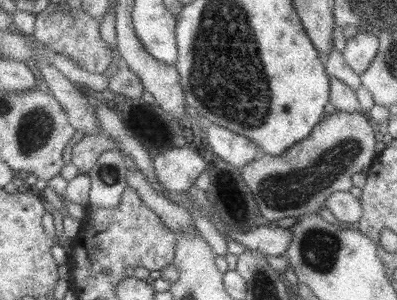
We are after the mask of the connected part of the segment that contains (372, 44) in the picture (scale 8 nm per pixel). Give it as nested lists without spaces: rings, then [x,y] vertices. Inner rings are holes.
[[[358,30],[354,37],[347,40],[343,57],[346,64],[356,72],[356,74],[364,74],[372,60],[378,54],[381,43],[378,37],[372,32],[364,32]]]

